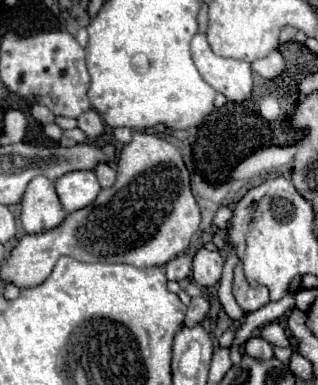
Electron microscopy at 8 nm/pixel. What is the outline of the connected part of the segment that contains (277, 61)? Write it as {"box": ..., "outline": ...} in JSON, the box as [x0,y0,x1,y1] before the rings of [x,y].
{"box":[252,50,284,78],"outline":[[[276,50],[276,52],[268,54],[266,58],[252,62],[252,68],[254,68],[260,76],[264,76],[264,78],[276,78],[276,76],[280,76],[280,74],[284,72],[284,58],[282,58],[282,54]]]}

